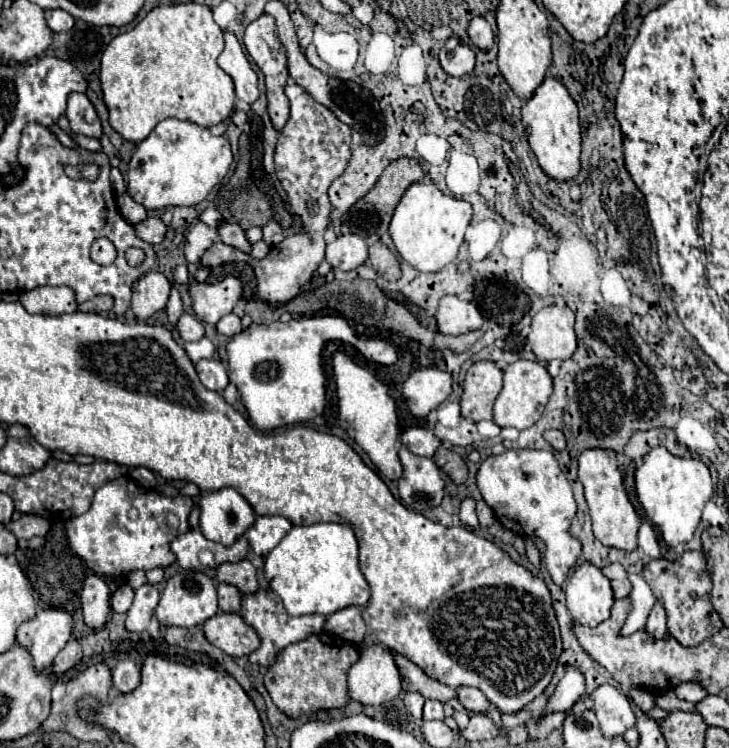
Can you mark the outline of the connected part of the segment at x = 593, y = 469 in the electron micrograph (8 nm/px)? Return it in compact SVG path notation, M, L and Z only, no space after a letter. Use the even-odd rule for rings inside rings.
M585 450L579 456L579 480L585 488L585 498L587 498L589 514L593 520L595 538L603 546L635 550L641 516L635 512L635 506L631 504L623 488L623 474L617 466L617 454L613 454L613 450Z

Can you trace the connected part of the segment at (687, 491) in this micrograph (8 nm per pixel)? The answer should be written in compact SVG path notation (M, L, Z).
M657 446L645 454L643 466L635 472L635 488L647 518L659 528L669 546L679 546L693 538L693 532L701 520L701 510L713 496L707 464L693 458L673 456L665 446Z

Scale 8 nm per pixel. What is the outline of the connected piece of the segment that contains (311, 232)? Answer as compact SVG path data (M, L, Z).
M291 82L285 88L285 94L291 102L291 116L285 128L279 132L279 142L275 150L275 174L289 194L291 212L303 218L303 234L295 234L289 240L279 244L279 252L275 256L267 256L263 260L255 260L245 252L233 250L223 242L213 244L201 258L207 266L218 266L222 262L245 262L253 266L257 276L257 296L269 304L283 304L295 298L301 286L311 278L317 270L319 262L325 258L325 240L323 232L329 226L331 204L327 198L329 184L343 174L351 158L351 128L345 126L327 106L321 106L313 100L305 88Z

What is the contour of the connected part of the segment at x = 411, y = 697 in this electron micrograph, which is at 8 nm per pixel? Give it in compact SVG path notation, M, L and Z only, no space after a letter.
M409 692L409 694L405 694L403 700L405 700L405 708L411 712L411 716L413 716L413 718L421 718L425 698L421 698L421 694L413 694L413 692Z

